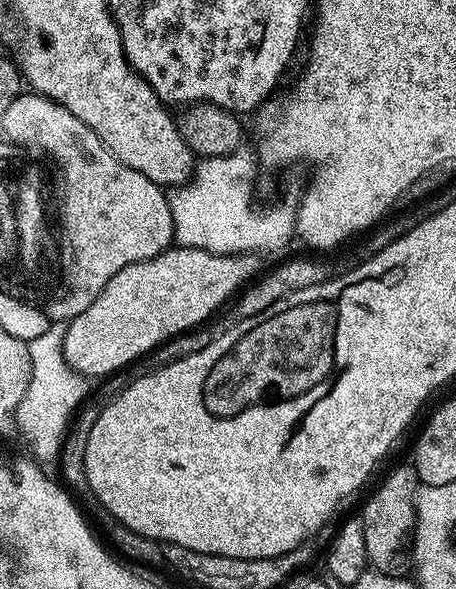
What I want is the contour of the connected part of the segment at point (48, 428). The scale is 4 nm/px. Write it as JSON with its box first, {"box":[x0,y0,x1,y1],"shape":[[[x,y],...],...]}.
{"box":[17,325,90,464],"shape":[[[53,325],[47,333],[43,333],[43,337],[35,337],[28,344],[33,372],[27,393],[17,407],[17,427],[23,429],[30,445],[35,447],[38,455],[36,458],[42,464],[49,463],[52,459],[54,462],[60,456],[65,436],[79,408],[86,402],[85,394],[89,391],[90,380],[74,371],[72,365],[65,359],[64,340],[64,330],[60,326]]]}

